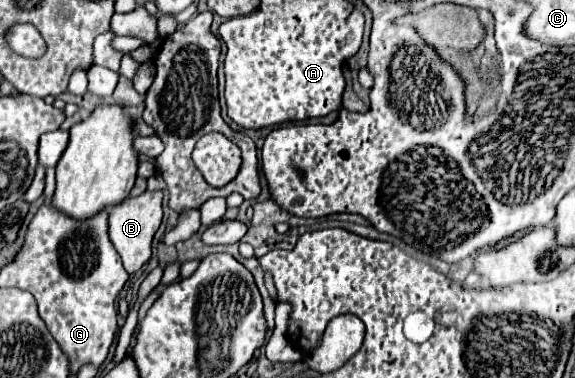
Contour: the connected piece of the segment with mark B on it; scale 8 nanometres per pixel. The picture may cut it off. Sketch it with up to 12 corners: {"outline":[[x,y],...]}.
{"outline":[[163,192],[109,208],[109,238],[129,274],[151,258]]}

